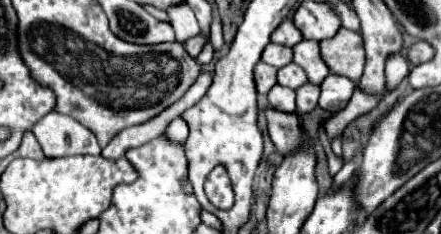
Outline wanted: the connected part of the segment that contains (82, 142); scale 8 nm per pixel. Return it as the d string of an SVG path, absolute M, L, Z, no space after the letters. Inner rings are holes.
M49 113L33 129L45 157L71 157L71 155L101 155L95 135L69 115Z

